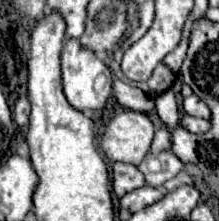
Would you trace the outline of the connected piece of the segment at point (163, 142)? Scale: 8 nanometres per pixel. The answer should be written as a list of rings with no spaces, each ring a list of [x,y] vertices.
[[[160,128],[154,136],[154,142],[152,142],[152,152],[164,152],[172,146],[172,134],[168,128]]]

